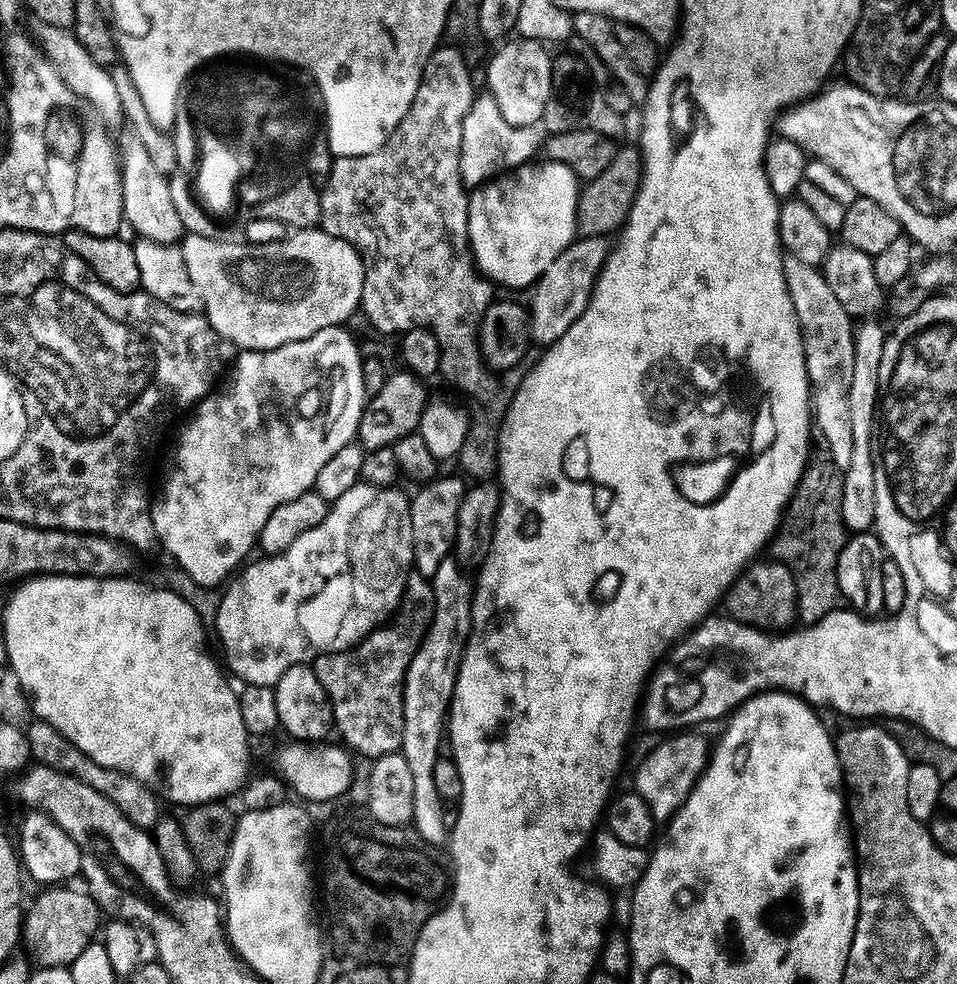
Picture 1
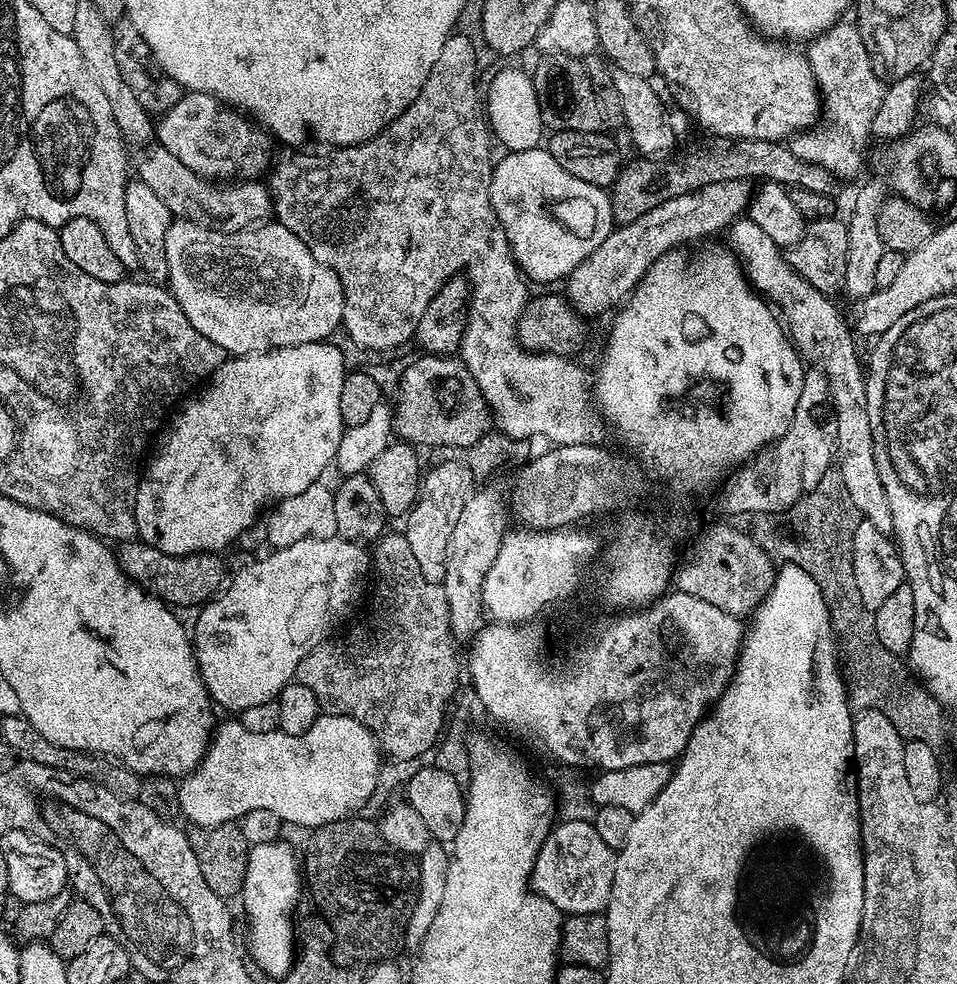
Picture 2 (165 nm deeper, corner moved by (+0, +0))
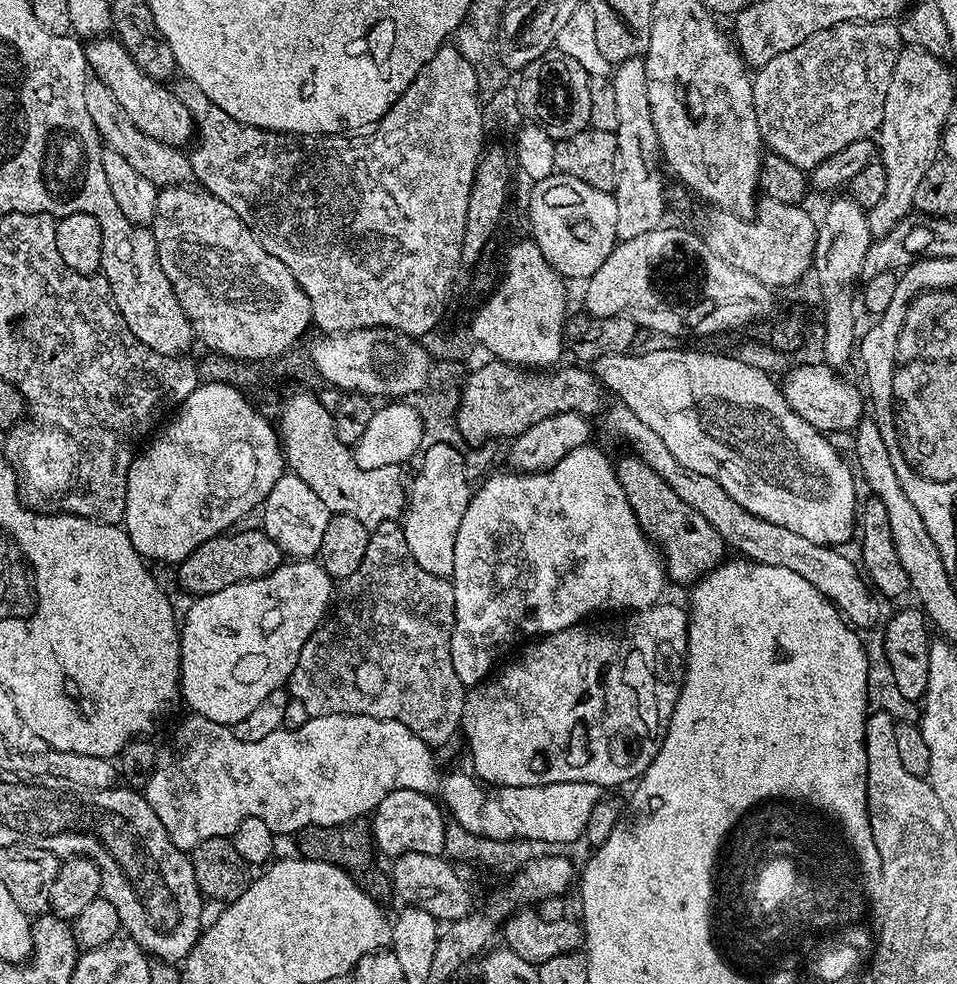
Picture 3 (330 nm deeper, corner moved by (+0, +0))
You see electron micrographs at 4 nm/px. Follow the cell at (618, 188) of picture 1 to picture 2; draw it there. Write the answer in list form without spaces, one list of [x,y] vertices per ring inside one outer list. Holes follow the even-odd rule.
[[[709,135],[706,141],[696,144],[692,152],[684,156],[684,161],[672,160],[673,158],[635,158],[621,167],[620,173],[616,175],[616,180],[610,189],[610,199],[612,202],[612,218],[617,225],[629,224],[634,222],[634,218],[642,218],[646,210],[654,210],[662,202],[670,198],[678,198],[687,192],[693,192],[698,188],[703,188],[708,184],[723,182],[725,180],[754,179],[765,180],[771,183],[783,184],[785,187],[798,187],[802,189],[814,190],[815,193],[826,193],[835,195],[840,187],[840,182],[836,176],[830,174],[828,170],[815,166],[814,163],[802,161],[795,157],[794,152],[781,141],[775,140],[734,140],[728,136]]]

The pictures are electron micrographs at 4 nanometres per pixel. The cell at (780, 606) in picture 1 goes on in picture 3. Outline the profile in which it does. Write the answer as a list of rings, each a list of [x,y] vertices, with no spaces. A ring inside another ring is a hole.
[[[629,454],[615,461],[616,477],[634,510],[636,521],[640,524],[645,536],[656,545],[663,561],[667,579],[676,584],[691,585],[702,576],[707,576],[717,568],[726,556],[726,545],[723,538],[678,494],[642,460],[640,456]]]

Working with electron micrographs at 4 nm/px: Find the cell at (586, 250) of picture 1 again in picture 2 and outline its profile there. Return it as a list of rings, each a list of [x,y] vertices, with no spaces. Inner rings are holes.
[[[749,179],[715,182],[678,198],[670,198],[654,206],[654,210],[646,210],[646,214],[634,218],[634,222],[613,227],[611,234],[566,277],[568,303],[585,318],[611,313],[632,295],[646,270],[658,257],[690,240],[727,229],[733,220],[747,211],[753,194],[754,186]]]

